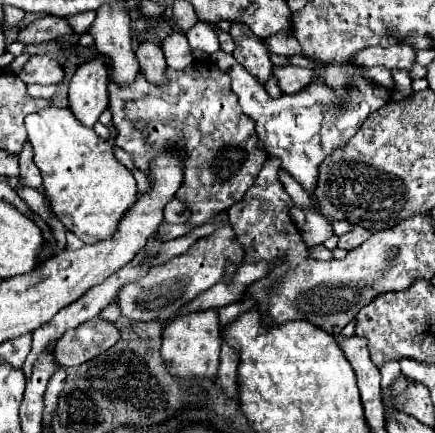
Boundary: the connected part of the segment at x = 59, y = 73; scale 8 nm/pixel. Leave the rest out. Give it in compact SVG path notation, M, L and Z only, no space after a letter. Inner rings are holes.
M32 55L30 61L24 65L24 69L18 73L18 77L26 83L38 83L38 85L52 85L52 83L60 83L64 77L62 67L58 65L58 61L50 59L48 55Z

